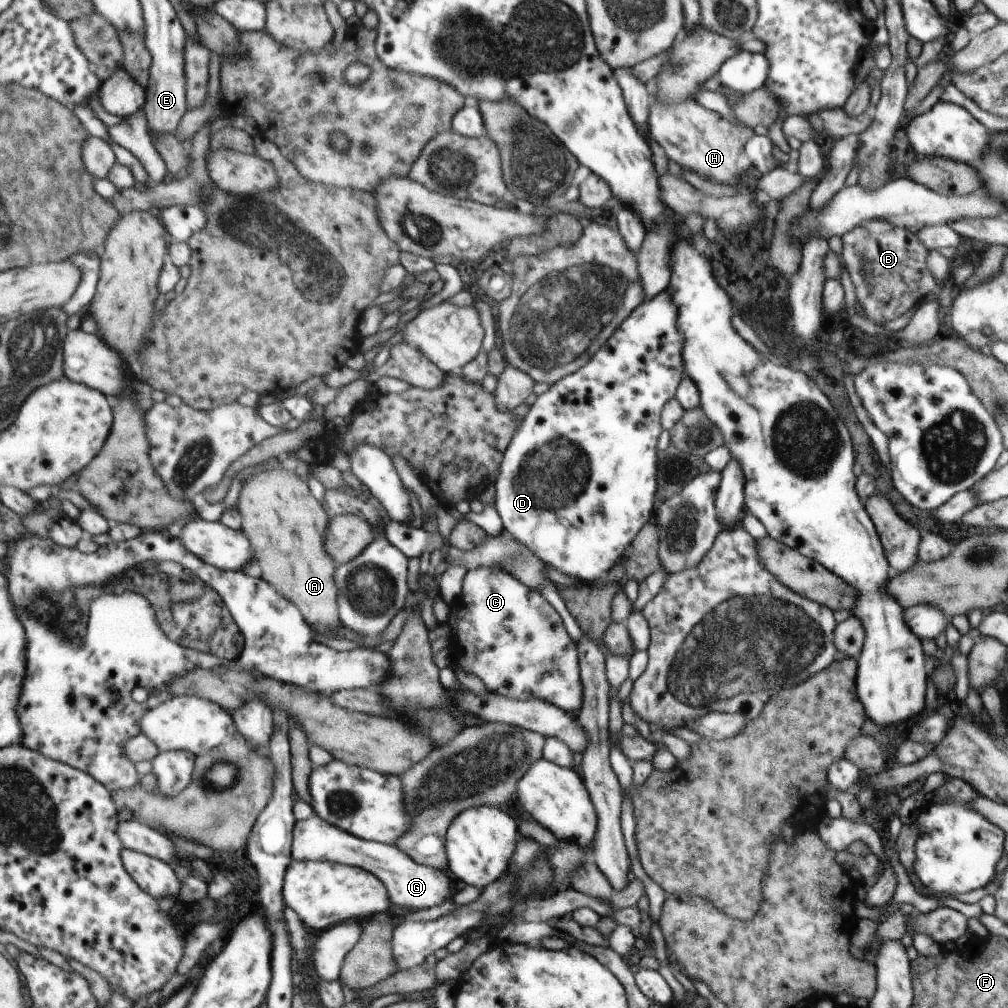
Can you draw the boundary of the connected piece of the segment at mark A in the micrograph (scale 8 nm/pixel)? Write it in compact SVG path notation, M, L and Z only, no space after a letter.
M281 462L274 468L265 468L251 476L241 488L237 506L244 517L241 530L248 534L256 552L256 572L285 595L285 598L295 602L295 606L304 614L308 624L315 626L315 632L322 628L337 628L339 626L339 608L337 608L339 590L335 586L335 578L338 566L333 557L327 554L328 550L325 548L331 517L327 514L322 502L311 494L307 481L301 478L293 468Z

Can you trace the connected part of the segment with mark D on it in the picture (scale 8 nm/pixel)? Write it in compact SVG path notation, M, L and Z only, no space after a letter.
M663 289L652 299L638 304L623 322L611 333L605 344L595 352L589 362L560 378L559 381L549 385L547 391L536 396L535 401L528 406L526 414L517 425L517 430L512 434L508 448L504 450L503 460L500 462L500 473L494 478L493 488L494 508L501 519L502 528L515 541L521 543L533 556L536 556L548 568L557 570L561 574L573 576L576 580L591 582L599 578L599 574L607 572L623 554L625 544L636 538L636 534L651 519L653 498L655 498L655 452L657 452L657 436L661 432L659 426L659 412L665 401L668 401L677 382L683 380L684 361L682 349L684 348L684 334L677 328L678 312L676 304L672 301L669 289Z

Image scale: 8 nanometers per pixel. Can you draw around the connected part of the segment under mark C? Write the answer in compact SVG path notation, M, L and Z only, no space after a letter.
M478 566L469 569L462 580L460 595L448 605L456 616L455 634L459 642L448 642L454 665L477 676L486 692L510 699L541 699L577 716L583 704L583 683L580 678L578 650L571 640L559 614L537 591L525 586L517 577L501 567Z

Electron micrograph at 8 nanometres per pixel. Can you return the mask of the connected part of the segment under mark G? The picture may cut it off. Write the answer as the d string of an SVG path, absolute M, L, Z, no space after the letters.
M317 814L308 819L296 821L292 858L295 861L331 861L361 867L363 870L373 873L378 879L381 879L381 882L388 890L390 901L393 901L393 904L398 904L408 909L428 909L429 907L440 905L447 898L452 898L451 894L454 894L456 891L454 889L452 892L451 884L455 880L448 872L440 871L439 869L414 861L413 858L408 857L408 854L404 853L395 844L388 845L387 843L378 843L377 841L366 841L365 839L357 838L357 835L332 825Z

